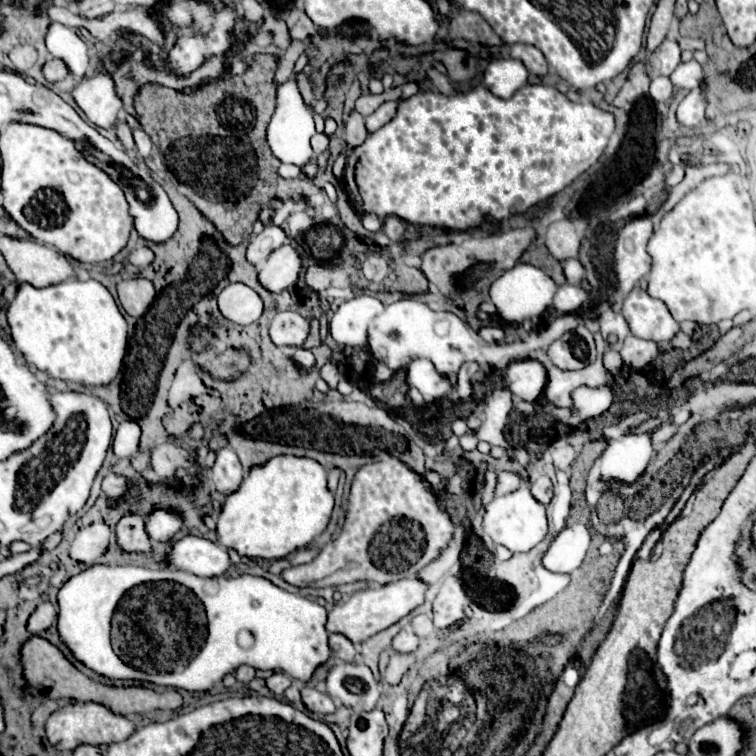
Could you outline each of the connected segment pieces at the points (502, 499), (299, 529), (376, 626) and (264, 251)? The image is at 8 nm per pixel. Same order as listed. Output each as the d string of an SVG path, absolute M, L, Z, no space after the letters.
M498 472L496 494L498 498L494 498L494 502L486 506L486 514L484 514L484 528L488 534L494 532L494 542L506 546L512 552L528 552L536 544L540 544L548 532L546 506L540 504L530 494L530 488L522 486L522 480L512 472Z
M276 456L266 466L254 468L244 478L238 492L226 498L218 516L218 538L240 556L264 560L284 558L298 548L306 548L328 526L334 496L326 486L326 470L310 458Z
M420 578L398 580L398 582L386 584L386 586L376 588L376 590L372 590L372 588L360 590L354 596L350 596L346 602L334 604L334 608L328 612L326 630L344 634L350 642L360 644L360 642L368 640L370 636L374 636L376 632L396 624L400 618L408 616L414 608L418 608L424 602L426 590L428 590L428 586Z
M270 224L260 234L256 234L252 238L252 242L248 244L248 260L252 264L260 264L262 260L266 260L270 256L272 250L276 250L278 246L282 246L286 242L290 242L286 232L280 226Z

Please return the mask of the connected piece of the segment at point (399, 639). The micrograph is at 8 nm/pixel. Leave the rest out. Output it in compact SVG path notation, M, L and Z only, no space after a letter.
M402 628L394 638L392 638L392 648L400 654L414 652L418 648L418 636L412 632L412 628Z

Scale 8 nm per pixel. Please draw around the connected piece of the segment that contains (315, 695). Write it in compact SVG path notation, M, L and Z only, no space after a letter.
M302 688L302 702L304 706L312 712L312 714L318 714L318 716L326 716L326 714L332 714L336 710L334 702L330 696L326 696L324 692L318 692L314 688Z

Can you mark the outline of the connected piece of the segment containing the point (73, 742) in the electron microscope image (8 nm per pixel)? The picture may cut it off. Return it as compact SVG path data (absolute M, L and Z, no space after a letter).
M78 702L78 704L68 704L64 708L58 708L56 712L50 714L50 718L46 720L46 742L54 746L56 750L74 750L80 744L100 746L100 744L112 744L112 742L126 740L134 732L134 728L136 728L134 720L126 716L118 716L102 704Z

